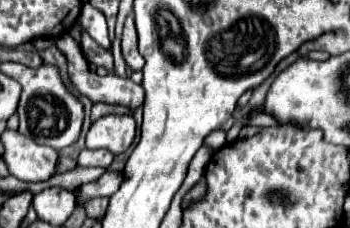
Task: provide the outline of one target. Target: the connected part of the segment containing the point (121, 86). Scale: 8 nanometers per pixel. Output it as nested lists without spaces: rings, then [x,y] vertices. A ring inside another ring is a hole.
[[[69,34],[57,38],[57,46],[67,56],[69,78],[83,96],[91,98],[93,102],[129,106],[131,112],[135,112],[137,108],[143,106],[145,90],[139,84],[135,84],[133,80],[119,78],[115,74],[107,74],[101,78],[95,72],[89,72],[87,60],[83,58],[79,46],[75,44],[75,40]]]

